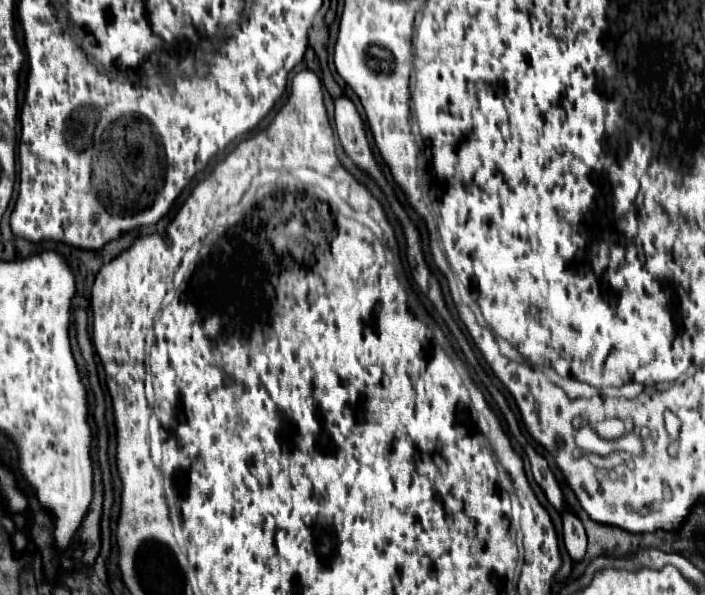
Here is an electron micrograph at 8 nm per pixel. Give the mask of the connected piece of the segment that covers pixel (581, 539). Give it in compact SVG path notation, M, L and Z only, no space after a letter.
M570 511L561 513L563 524L563 538L568 554L574 560L584 558L587 549L587 534L580 519Z

